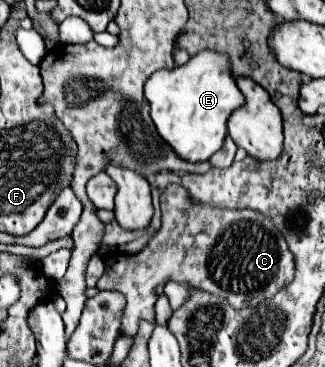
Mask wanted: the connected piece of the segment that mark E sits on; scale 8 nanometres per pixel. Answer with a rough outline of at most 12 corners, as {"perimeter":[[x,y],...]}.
{"perimeter":[[209,48],[155,72],[145,98],[189,162],[223,146],[245,104],[231,60]]}

